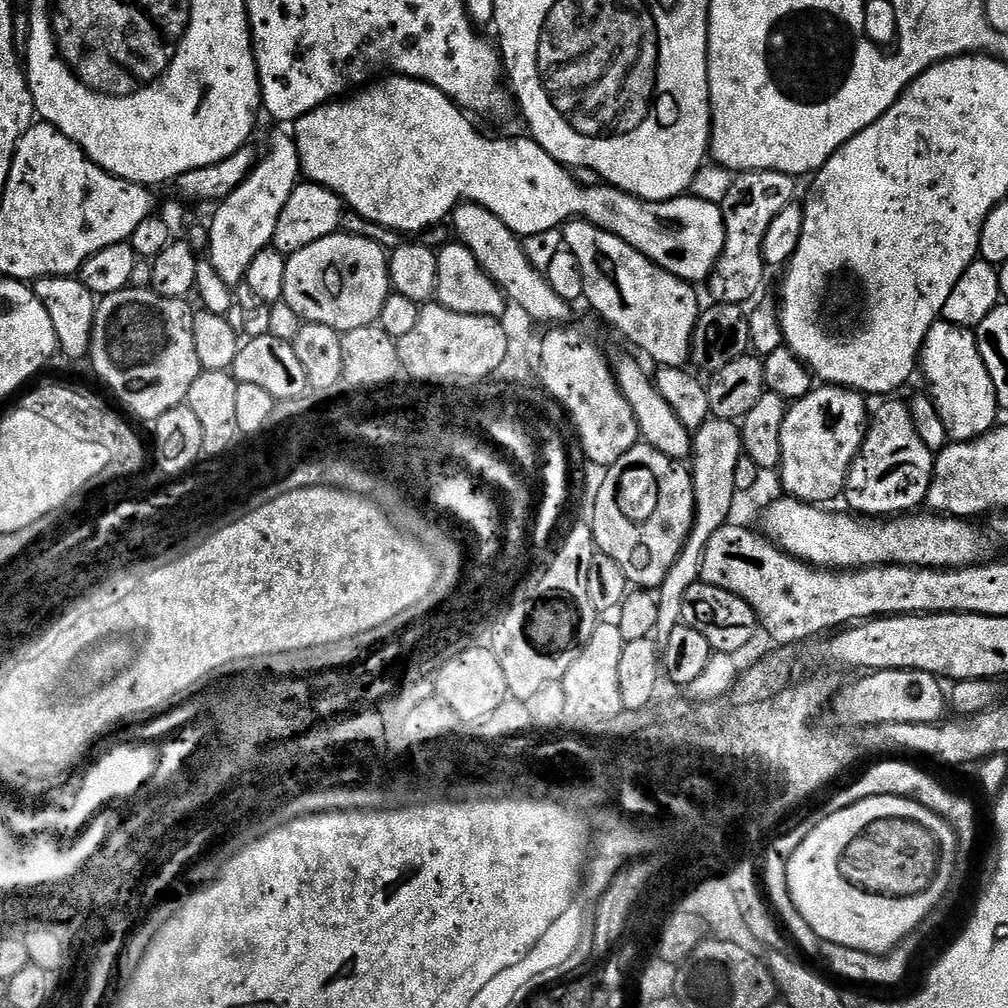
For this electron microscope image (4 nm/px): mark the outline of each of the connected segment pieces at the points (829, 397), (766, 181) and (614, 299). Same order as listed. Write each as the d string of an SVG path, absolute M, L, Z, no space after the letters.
M816 386L789 407L786 422L782 422L782 458L778 475L788 491L785 493L791 499L801 500L803 504L824 506L827 505L827 500L832 500L835 496L837 499L843 493L850 466L859 454L864 434L868 431L870 407L867 403L869 401L861 393L853 392L850 388Z
M774 170L741 172L733 179L730 194L726 194L722 205L724 249L706 281L715 303L747 305L747 300L763 286L766 265L762 242L766 238L766 230L770 230L770 222L774 222L774 218L778 218L778 214L782 214L782 210L786 210L786 206L797 199L796 184L797 177Z
M583 218L570 220L563 225L563 247L568 248L578 258L578 266L582 266L582 282L584 283L584 300L606 323L617 328L636 348L641 348L660 368L682 368L689 363L692 355L692 335L702 311L702 303L696 297L691 283L674 274L670 274L662 266L658 266L649 256L644 256L634 246L622 242L614 234L586 222Z

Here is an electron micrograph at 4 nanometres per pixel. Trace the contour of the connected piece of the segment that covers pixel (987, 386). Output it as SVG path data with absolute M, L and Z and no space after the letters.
M943 318L937 320L934 326L930 326L930 334L926 334L918 368L922 376L924 372L924 380L928 383L927 395L931 396L934 406L938 406L938 414L942 414L942 422L946 422L946 430L953 441L976 440L997 427L998 405L994 382L990 378L990 370L986 370L986 362L982 362L982 354L978 354L978 342L973 329L951 324Z

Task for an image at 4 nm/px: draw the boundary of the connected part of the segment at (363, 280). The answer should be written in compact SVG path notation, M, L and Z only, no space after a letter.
M337 234L322 238L287 257L283 301L289 304L301 321L330 326L341 334L358 330L358 326L375 324L380 319L382 306L392 287L392 279L388 277L388 258L389 253L381 244L361 236Z

